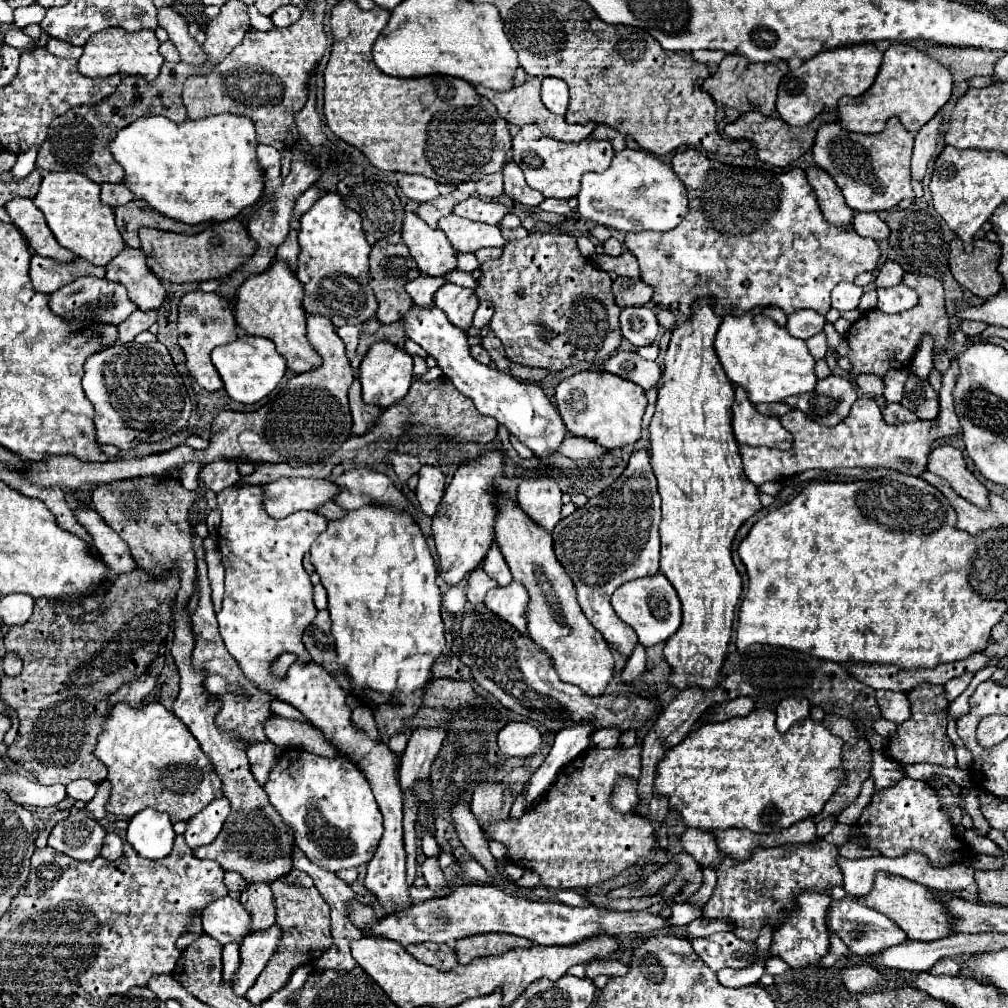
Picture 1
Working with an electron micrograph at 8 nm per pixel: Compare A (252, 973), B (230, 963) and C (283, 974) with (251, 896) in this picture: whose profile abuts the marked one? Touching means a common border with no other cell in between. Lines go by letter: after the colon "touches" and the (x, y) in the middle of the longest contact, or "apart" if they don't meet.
A: touches (264, 928)
B: apart
C: touches (274, 901)

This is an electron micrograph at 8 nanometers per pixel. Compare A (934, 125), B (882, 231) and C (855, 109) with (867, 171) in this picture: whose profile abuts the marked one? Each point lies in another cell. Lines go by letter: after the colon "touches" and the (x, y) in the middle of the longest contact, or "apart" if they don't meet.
A: touches (911, 155)
B: touches (866, 211)
C: touches (877, 132)

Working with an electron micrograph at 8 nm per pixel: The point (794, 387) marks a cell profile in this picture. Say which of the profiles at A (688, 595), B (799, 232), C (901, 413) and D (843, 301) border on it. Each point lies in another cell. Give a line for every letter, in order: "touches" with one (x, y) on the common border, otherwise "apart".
A: touches (719, 358)
B: touches (742, 313)
C: apart
D: apart

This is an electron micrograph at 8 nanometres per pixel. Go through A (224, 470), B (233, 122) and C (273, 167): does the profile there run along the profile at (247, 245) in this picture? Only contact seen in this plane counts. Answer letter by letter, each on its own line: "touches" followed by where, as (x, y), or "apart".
A: apart
B: touches (222, 221)
C: apart

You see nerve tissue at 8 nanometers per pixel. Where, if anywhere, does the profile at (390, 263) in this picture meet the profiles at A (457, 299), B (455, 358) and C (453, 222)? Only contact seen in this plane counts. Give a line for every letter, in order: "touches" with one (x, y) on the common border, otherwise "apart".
A: apart
B: touches (407, 313)
C: apart

